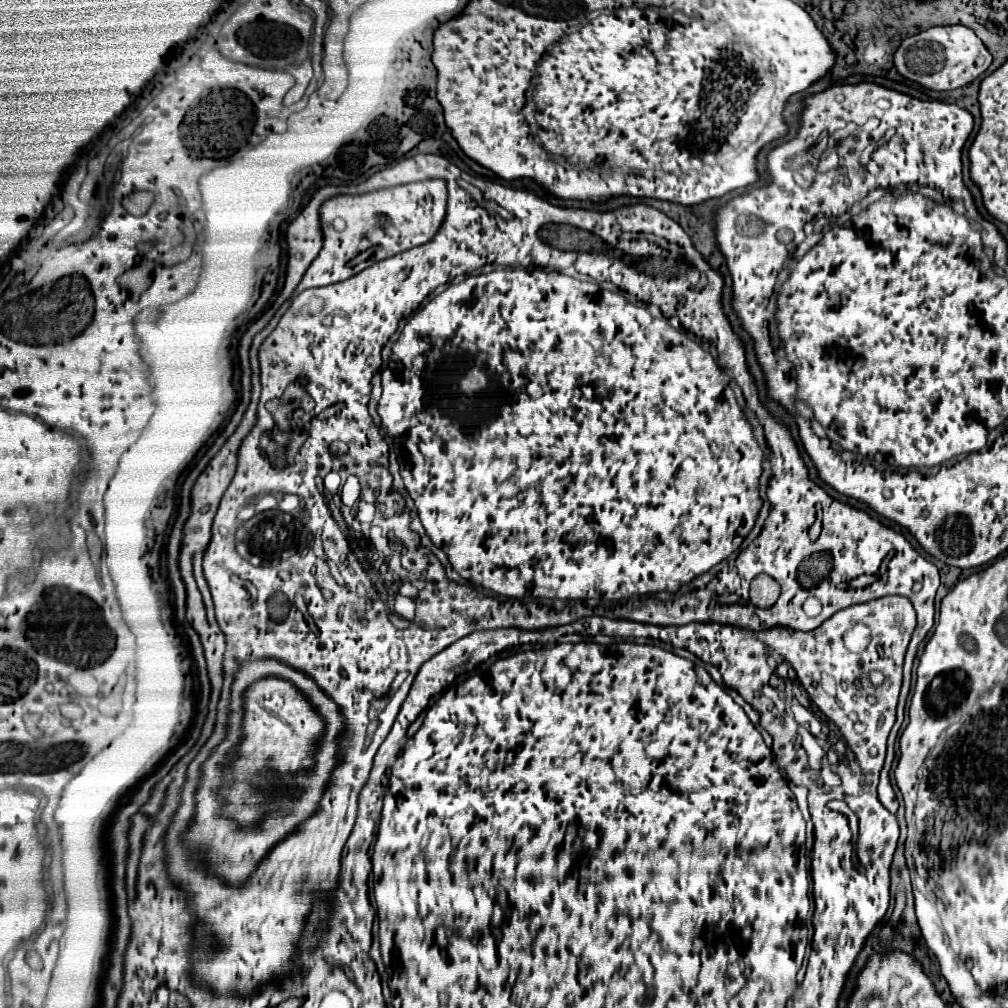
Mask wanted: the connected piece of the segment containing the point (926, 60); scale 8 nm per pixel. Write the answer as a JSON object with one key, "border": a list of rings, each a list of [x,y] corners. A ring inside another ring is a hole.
{"border":[[[965,25],[931,27],[919,35],[907,37],[895,53],[895,67],[903,77],[935,91],[949,91],[971,83],[989,69],[991,61],[993,57],[983,41],[975,35],[973,29]]]}

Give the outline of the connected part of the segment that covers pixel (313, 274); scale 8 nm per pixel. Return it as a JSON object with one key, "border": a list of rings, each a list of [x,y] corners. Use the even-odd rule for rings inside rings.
{"border":[[[425,179],[419,183],[407,183],[399,187],[379,189],[365,195],[339,195],[323,203],[321,221],[325,243],[317,259],[307,269],[295,293],[309,287],[323,287],[345,281],[365,267],[393,257],[411,247],[419,247],[433,239],[447,215],[447,181]],[[385,215],[387,223],[381,225],[379,217]]]}

